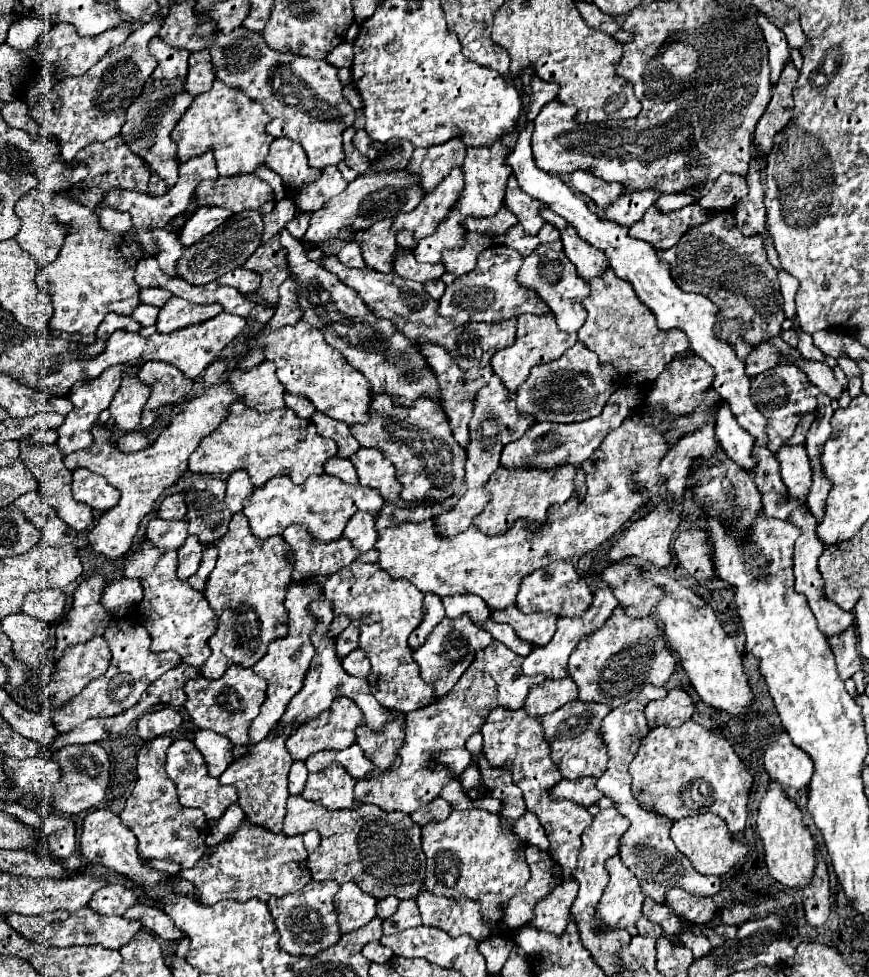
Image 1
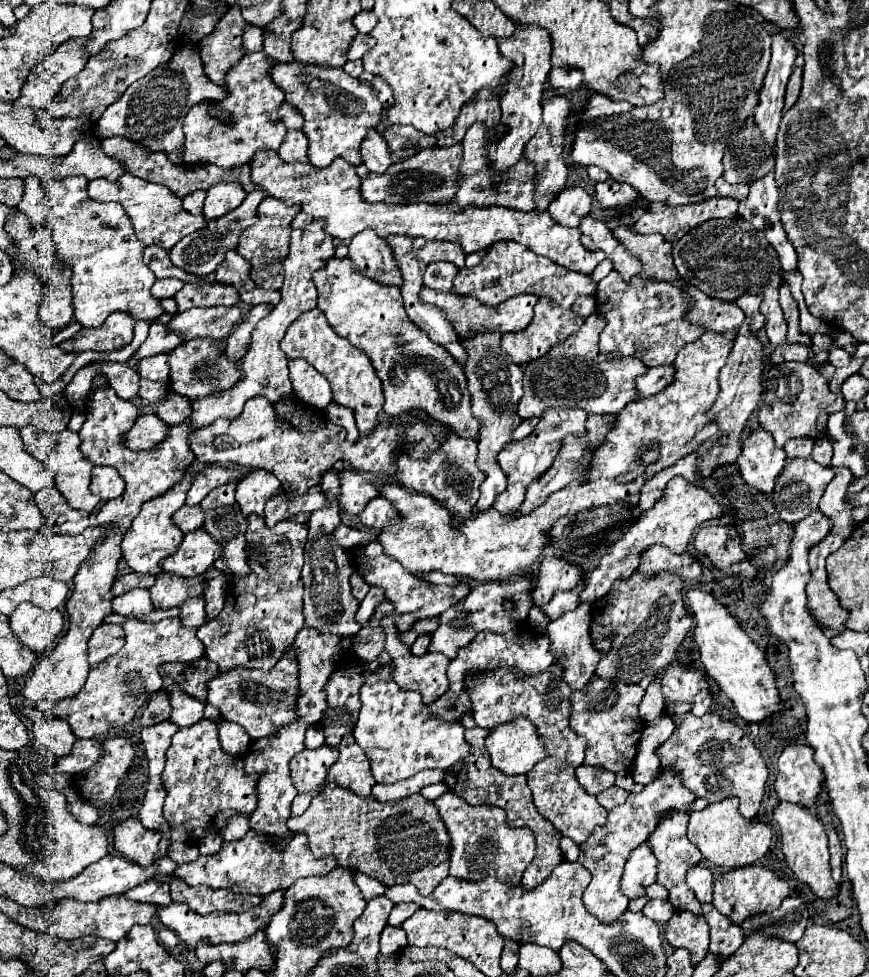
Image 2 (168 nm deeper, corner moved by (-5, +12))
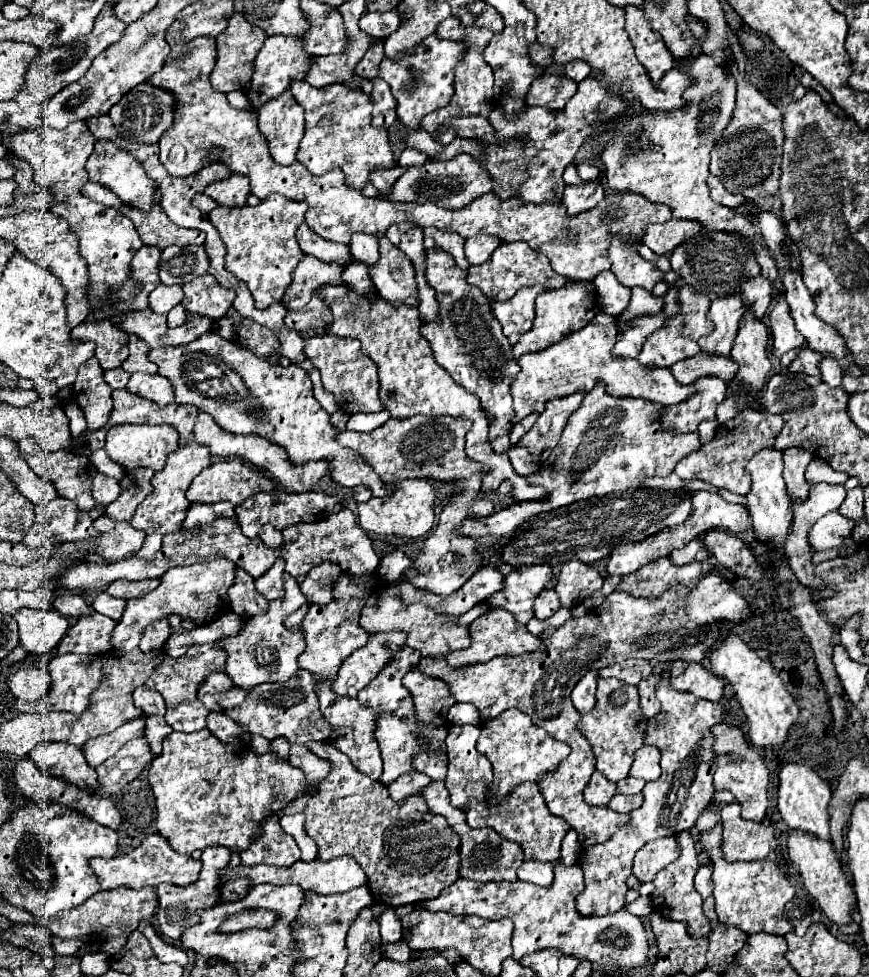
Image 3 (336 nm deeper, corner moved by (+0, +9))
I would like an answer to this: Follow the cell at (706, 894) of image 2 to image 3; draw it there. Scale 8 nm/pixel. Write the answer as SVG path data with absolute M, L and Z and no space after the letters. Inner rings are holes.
M702 865L696 875L694 875L694 889L702 895L702 899L710 897L712 895L712 881L710 881L710 875L712 875L712 869L708 865Z

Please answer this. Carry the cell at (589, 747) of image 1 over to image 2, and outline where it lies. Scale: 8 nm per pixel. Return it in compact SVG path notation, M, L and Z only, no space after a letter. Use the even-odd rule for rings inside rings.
M595 676L585 690L573 690L571 694L571 728L587 738L587 754L585 764L599 766L609 772L627 770L635 756L637 744L641 736L641 718L639 718L639 704L645 696L639 684L623 684L623 682L609 682Z

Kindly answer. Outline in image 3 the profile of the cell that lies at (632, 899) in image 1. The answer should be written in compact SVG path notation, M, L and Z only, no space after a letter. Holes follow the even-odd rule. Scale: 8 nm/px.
M662 837L646 843L634 857L634 877L640 881L652 881L660 869L670 865L678 857L676 837Z

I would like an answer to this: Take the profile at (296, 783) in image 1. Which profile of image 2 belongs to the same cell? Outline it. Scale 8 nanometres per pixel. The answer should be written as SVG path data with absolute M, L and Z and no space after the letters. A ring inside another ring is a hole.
M315 724L315 726L307 728L305 746L307 748L319 748L319 746L323 746L323 726L321 724Z

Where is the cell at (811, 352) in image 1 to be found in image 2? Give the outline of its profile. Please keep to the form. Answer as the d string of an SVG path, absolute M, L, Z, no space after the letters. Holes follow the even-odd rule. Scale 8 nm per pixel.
M834 343L831 344L829 350L829 362L839 368L839 366L846 366L851 362L849 354L842 348L837 347Z

